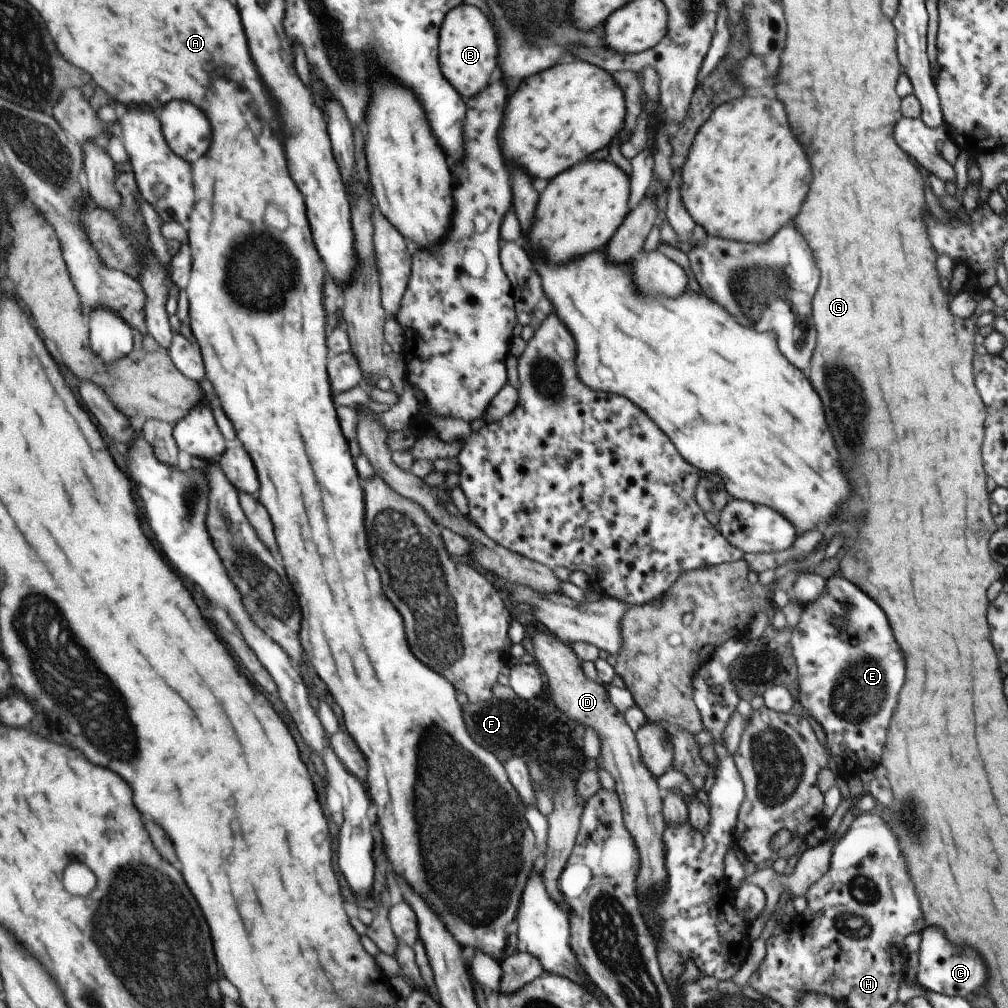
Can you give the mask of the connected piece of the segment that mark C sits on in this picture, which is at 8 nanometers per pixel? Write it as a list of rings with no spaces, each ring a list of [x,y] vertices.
[[[926,926],[920,932],[918,946],[918,966],[916,984],[925,991],[964,998],[967,994],[975,996],[979,986],[985,982],[985,968],[979,956],[971,948],[953,948],[941,934],[939,928]]]

